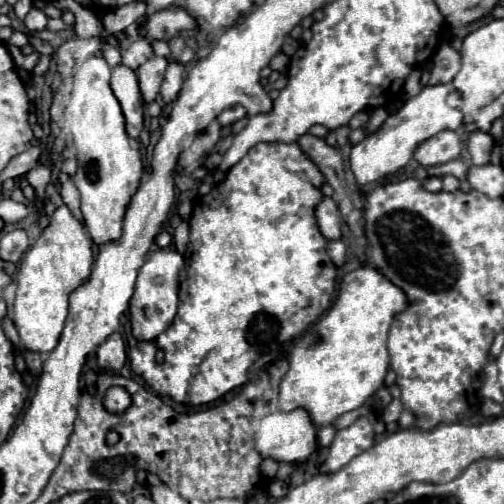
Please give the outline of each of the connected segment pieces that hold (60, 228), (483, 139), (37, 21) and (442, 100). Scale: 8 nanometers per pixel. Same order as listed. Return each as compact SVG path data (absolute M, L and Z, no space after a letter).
M62 204L52 216L50 216L50 224L42 230L40 238L26 250L20 268L18 268L18 290L16 290L16 300L11 307L7 307L7 314L14 322L16 330L20 336L19 350L22 354L26 352L50 352L54 350L54 346L60 340L60 334L64 330L64 322L68 316L68 296L84 286L90 278L92 272L92 264L94 264L94 256L92 251L92 238L86 232L86 224L84 224L84 216L82 222L70 212L70 208L66 204Z
M472 132L470 138L468 138L468 144L466 144L466 150L468 150L468 156L470 156L470 162L474 166L484 166L490 162L490 152L494 148L494 138L486 132Z
M32 8L32 10L26 14L26 18L24 18L24 24L26 24L26 28L28 28L30 32L40 32L40 30L44 30L44 28L46 28L46 22L48 22L46 14L44 14L42 10L38 10L38 8Z
M452 84L424 86L418 96L406 100L394 114L390 114L376 132L354 144L350 152L350 168L354 172L356 184L364 186L398 172L410 162L416 146L422 144L426 138L432 138L442 130L458 130L462 126L462 114L446 104L446 96L452 90Z

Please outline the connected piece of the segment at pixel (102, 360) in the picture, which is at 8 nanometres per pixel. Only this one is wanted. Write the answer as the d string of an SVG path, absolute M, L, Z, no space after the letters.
M114 332L98 348L98 366L106 372L118 372L126 362L126 346L120 332Z

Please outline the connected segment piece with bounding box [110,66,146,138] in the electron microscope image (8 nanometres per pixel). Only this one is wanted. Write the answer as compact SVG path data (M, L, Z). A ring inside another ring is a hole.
M118 66L112 68L112 80L110 80L112 92L118 98L125 118L126 132L130 138L138 138L138 134L144 128L144 102L138 90L138 80L136 74L126 68Z

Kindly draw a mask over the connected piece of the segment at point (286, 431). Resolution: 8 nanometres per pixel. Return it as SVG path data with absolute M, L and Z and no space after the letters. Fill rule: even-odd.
M296 408L290 412L274 412L262 418L256 432L256 450L262 458L274 458L278 462L304 462L316 448L318 426L312 422L310 414L304 408Z

